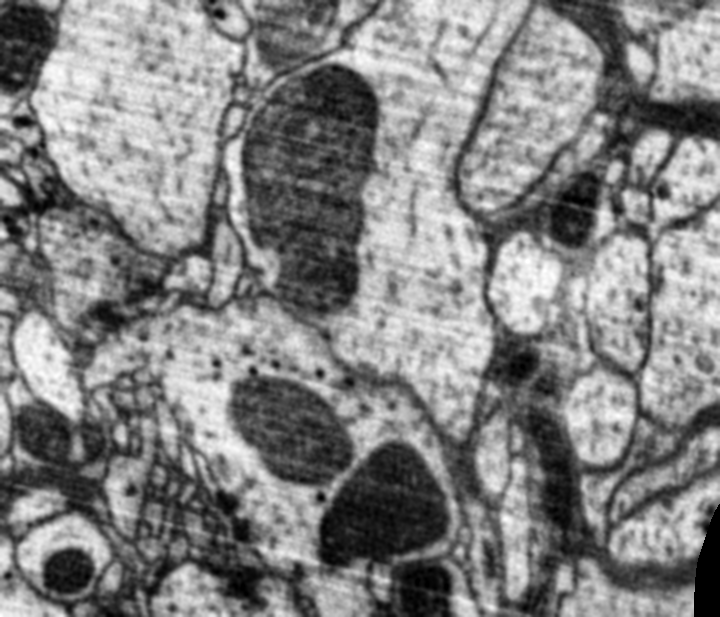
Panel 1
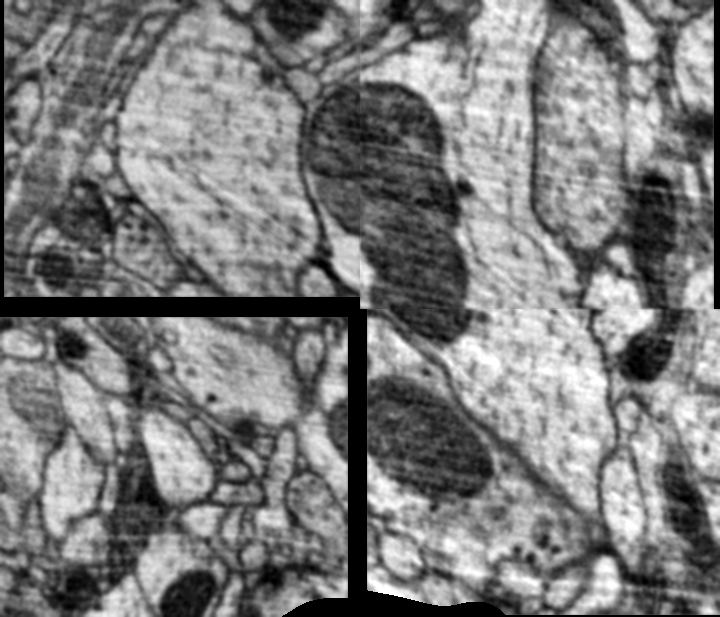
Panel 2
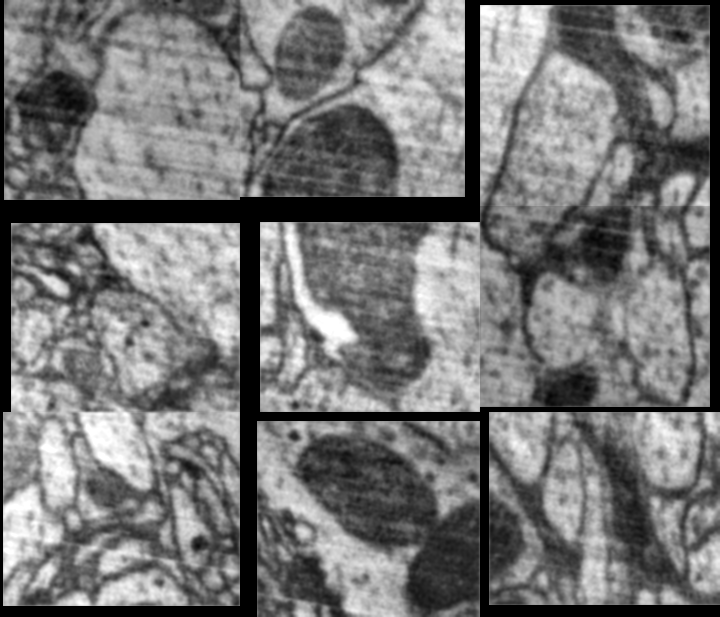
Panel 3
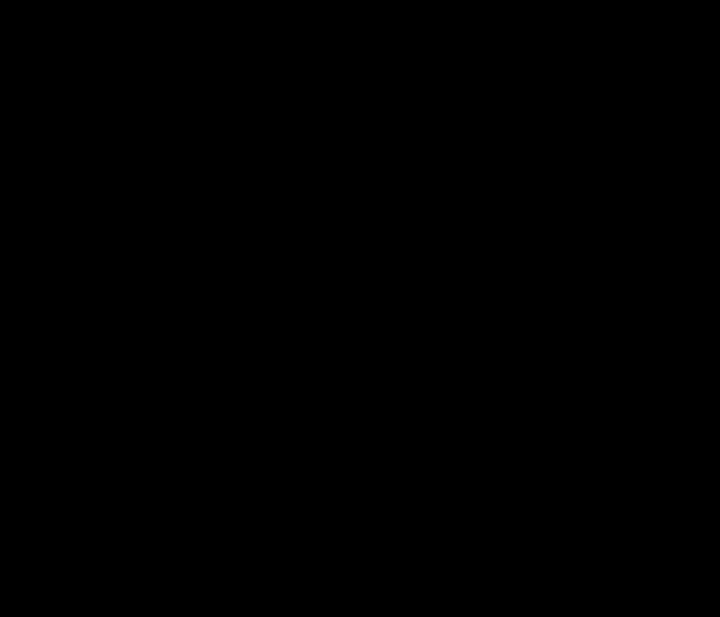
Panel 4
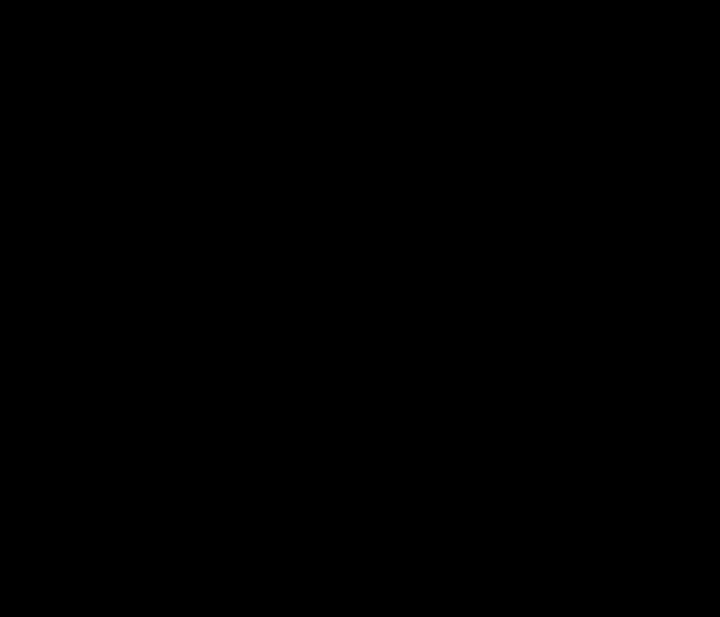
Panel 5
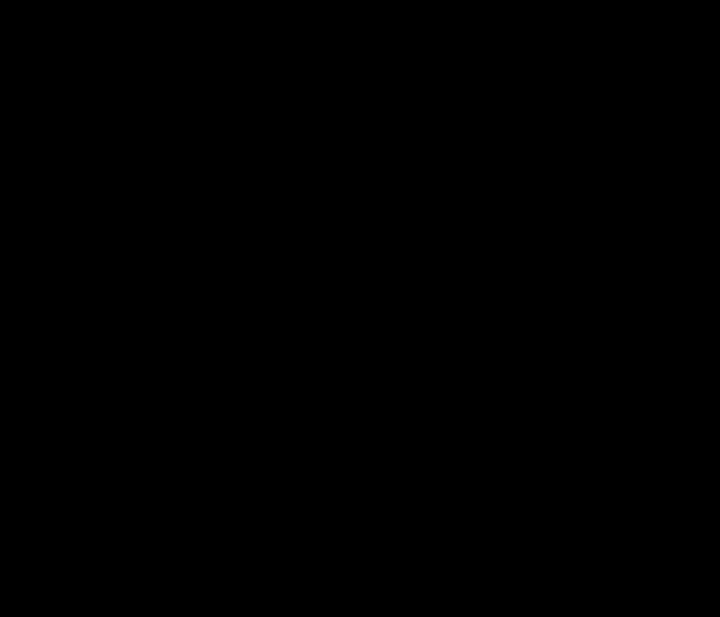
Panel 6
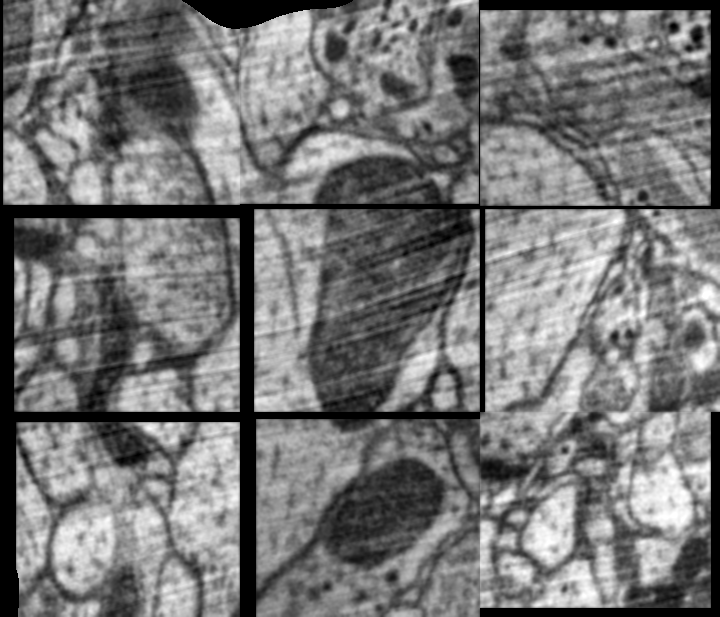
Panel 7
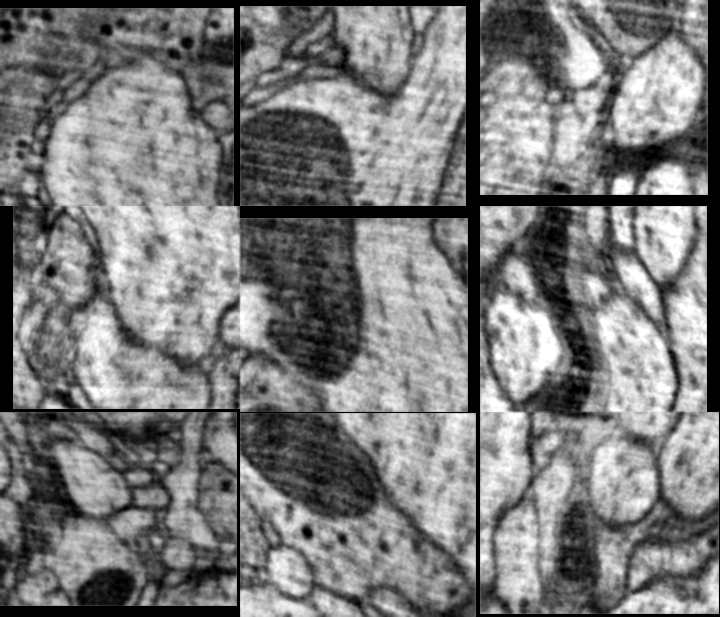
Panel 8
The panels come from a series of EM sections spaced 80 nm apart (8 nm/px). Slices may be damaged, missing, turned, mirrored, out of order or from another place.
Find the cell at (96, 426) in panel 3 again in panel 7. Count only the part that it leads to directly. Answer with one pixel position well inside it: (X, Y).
(551, 536)

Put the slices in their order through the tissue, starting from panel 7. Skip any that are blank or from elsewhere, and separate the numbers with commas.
7, 8, 2, 3, 1

